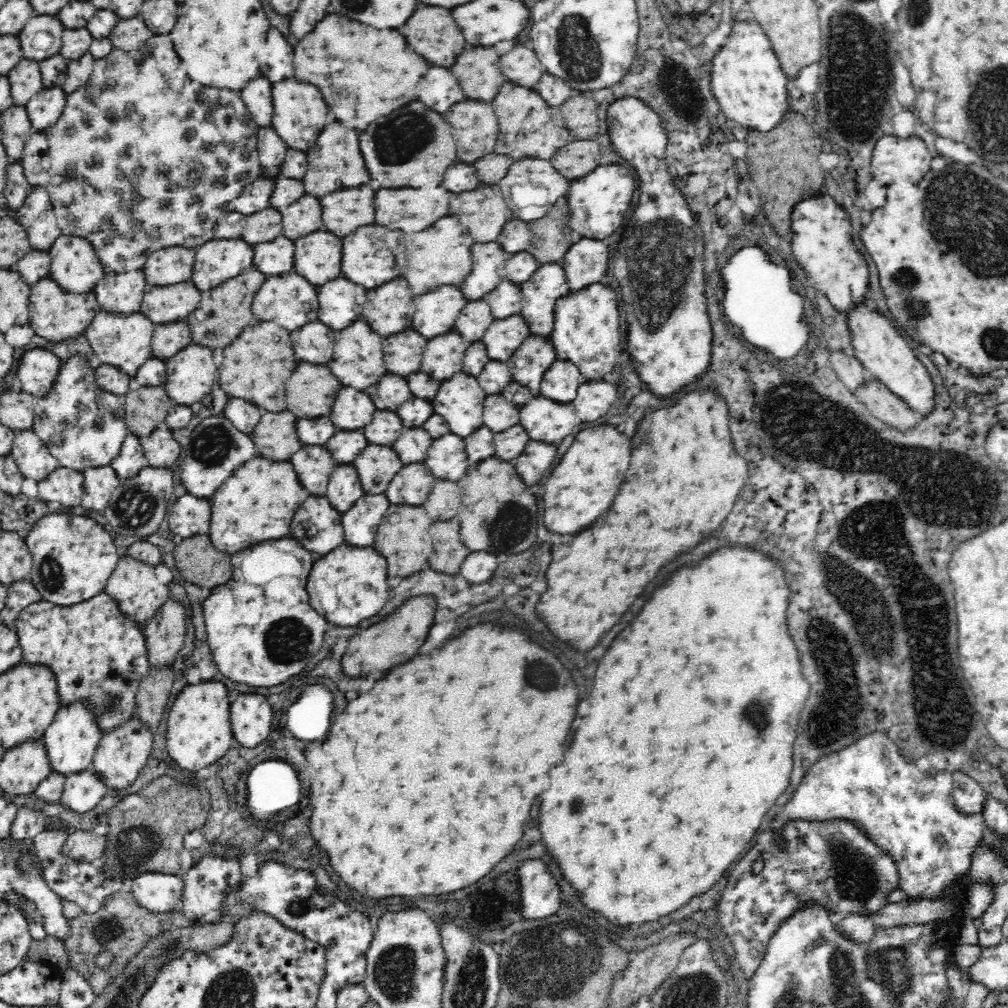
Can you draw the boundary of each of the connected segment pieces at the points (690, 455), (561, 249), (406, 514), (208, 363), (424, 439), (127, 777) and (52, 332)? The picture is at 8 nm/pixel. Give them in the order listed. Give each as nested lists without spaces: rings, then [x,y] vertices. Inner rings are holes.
[[[692,392],[670,410],[648,414],[648,418],[642,420],[632,446],[632,464],[626,472],[626,482],[620,486],[614,498],[614,504],[606,514],[602,514],[602,518],[598,518],[598,522],[594,522],[594,526],[580,532],[572,538],[570,544],[562,544],[554,552],[554,558],[546,572],[548,590],[536,604],[536,616],[548,626],[556,640],[566,642],[580,652],[596,648],[600,638],[622,620],[634,600],[650,586],[654,578],[658,578],[666,564],[674,562],[680,554],[696,548],[698,542],[702,542],[724,522],[746,485],[748,464],[734,452],[728,432],[726,404],[714,398],[712,392]],[[664,480],[670,480],[670,484],[676,484],[678,480],[678,484],[688,486],[692,482],[692,488],[658,488],[668,484]]]
[[[564,195],[544,218],[529,222],[533,237],[526,251],[539,265],[562,263],[570,247],[577,241],[569,218],[568,198]]]
[[[392,504],[386,510],[386,516],[384,516],[380,528],[378,528],[376,542],[372,546],[378,552],[382,552],[382,556],[390,564],[390,566],[387,566],[387,576],[403,578],[428,567],[426,560],[432,554],[430,542],[426,542],[430,524],[432,524],[432,520],[428,518],[428,514],[422,506],[396,506],[396,504]],[[394,564],[400,564],[400,568],[394,566]],[[394,568],[398,568],[398,570],[394,570]]]
[[[187,346],[165,363],[167,379],[163,387],[172,404],[196,409],[218,380],[214,354],[202,346]]]
[[[422,428],[402,430],[400,438],[394,442],[394,450],[402,458],[404,464],[416,464],[426,460],[426,452],[432,446],[432,438]]]
[[[132,718],[124,726],[101,735],[90,770],[94,777],[100,778],[108,791],[122,791],[135,784],[142,768],[146,766],[150,748],[152,733],[144,727],[144,723]]]
[[[44,279],[31,286],[29,296],[29,325],[38,335],[50,343],[57,345],[64,341],[72,341],[85,334],[94,317],[99,313],[98,301],[93,292],[88,294],[70,294],[52,279]]]

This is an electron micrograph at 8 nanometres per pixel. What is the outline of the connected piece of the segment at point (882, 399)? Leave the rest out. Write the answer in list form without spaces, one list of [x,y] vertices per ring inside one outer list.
[[[876,380],[866,383],[855,393],[874,418],[889,427],[898,428],[900,432],[917,428],[922,422],[922,417],[911,411],[900,397],[894,396]]]

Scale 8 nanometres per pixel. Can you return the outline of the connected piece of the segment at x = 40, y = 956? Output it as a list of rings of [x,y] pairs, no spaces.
[[[48,936],[40,942],[31,941],[25,958],[32,962],[49,960],[49,962],[59,966],[59,971],[72,969],[70,955],[66,950],[64,941],[56,936]]]

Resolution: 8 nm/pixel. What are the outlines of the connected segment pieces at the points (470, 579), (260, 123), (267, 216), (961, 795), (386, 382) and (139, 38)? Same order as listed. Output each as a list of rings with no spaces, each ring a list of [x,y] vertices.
[[[483,551],[471,552],[462,563],[458,574],[470,585],[482,586],[498,570],[502,557]]]
[[[254,80],[239,92],[244,107],[248,109],[252,121],[258,128],[270,127],[273,119],[273,104],[271,101],[271,85],[266,80]]]
[[[268,207],[246,217],[241,238],[248,244],[272,242],[282,234],[282,216],[274,207]]]
[[[964,770],[953,772],[953,803],[960,814],[973,815],[984,813],[982,806],[986,800],[987,792],[984,787],[966,774]]]
[[[382,376],[378,384],[364,392],[370,394],[378,410],[398,410],[406,400],[412,398],[406,380],[398,376]]]
[[[138,16],[138,18],[119,20],[109,40],[114,48],[134,50],[138,49],[140,42],[146,42],[150,38],[152,38],[152,32],[144,24],[143,18]]]

